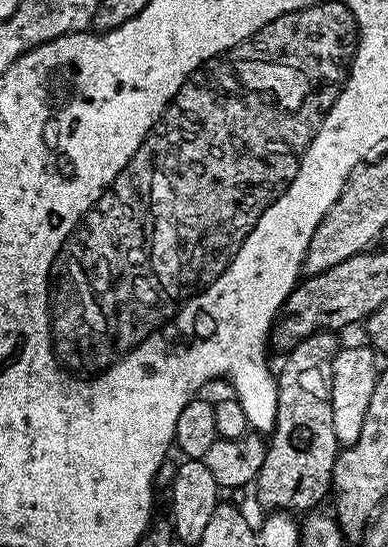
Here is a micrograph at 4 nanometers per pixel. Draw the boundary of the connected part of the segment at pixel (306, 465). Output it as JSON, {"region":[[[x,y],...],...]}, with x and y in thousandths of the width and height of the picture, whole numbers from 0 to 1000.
{"region":[[[825,607],[796,614],[776,629],[758,633],[737,649],[729,671],[714,676],[719,722],[714,724],[714,768],[688,808],[683,848],[652,883],[652,898],[688,936],[760,936],[768,925],[784,925],[791,936],[809,934],[832,909],[853,903],[858,848],[879,821],[858,790],[858,744],[851,731],[851,711],[858,709],[858,662],[866,642],[876,638],[866,612],[853,607]]]}

